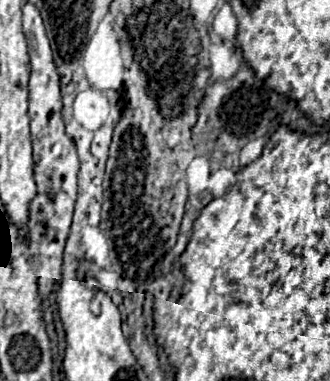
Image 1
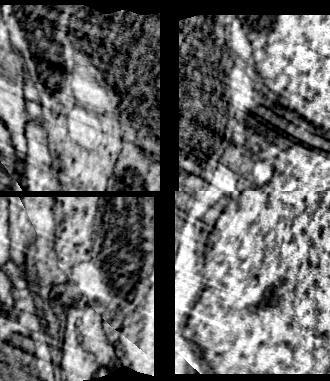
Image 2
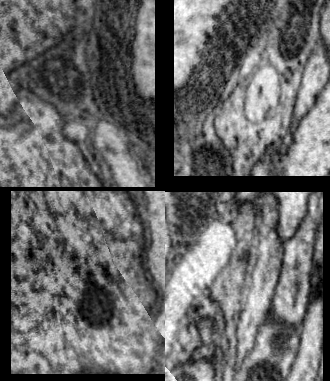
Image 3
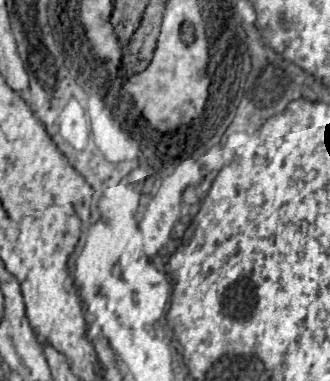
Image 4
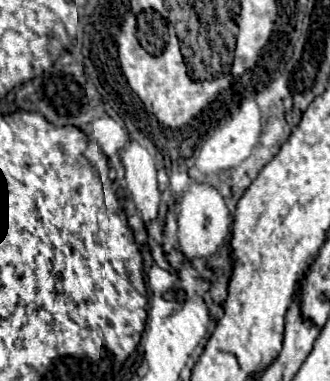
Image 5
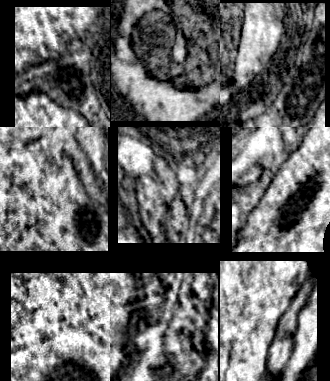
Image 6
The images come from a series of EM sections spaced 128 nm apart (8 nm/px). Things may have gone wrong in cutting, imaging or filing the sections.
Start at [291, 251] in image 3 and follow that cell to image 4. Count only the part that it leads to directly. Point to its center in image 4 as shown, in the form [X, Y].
[17, 347]

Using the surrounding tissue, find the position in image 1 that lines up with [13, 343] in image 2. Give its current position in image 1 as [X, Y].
[19, 341]

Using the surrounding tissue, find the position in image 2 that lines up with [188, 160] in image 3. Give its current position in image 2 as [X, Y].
[146, 208]

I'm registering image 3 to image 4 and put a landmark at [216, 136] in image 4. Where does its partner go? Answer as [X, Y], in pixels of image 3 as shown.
[106, 121]

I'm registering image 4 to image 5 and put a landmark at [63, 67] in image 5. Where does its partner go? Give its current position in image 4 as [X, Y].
[275, 52]

